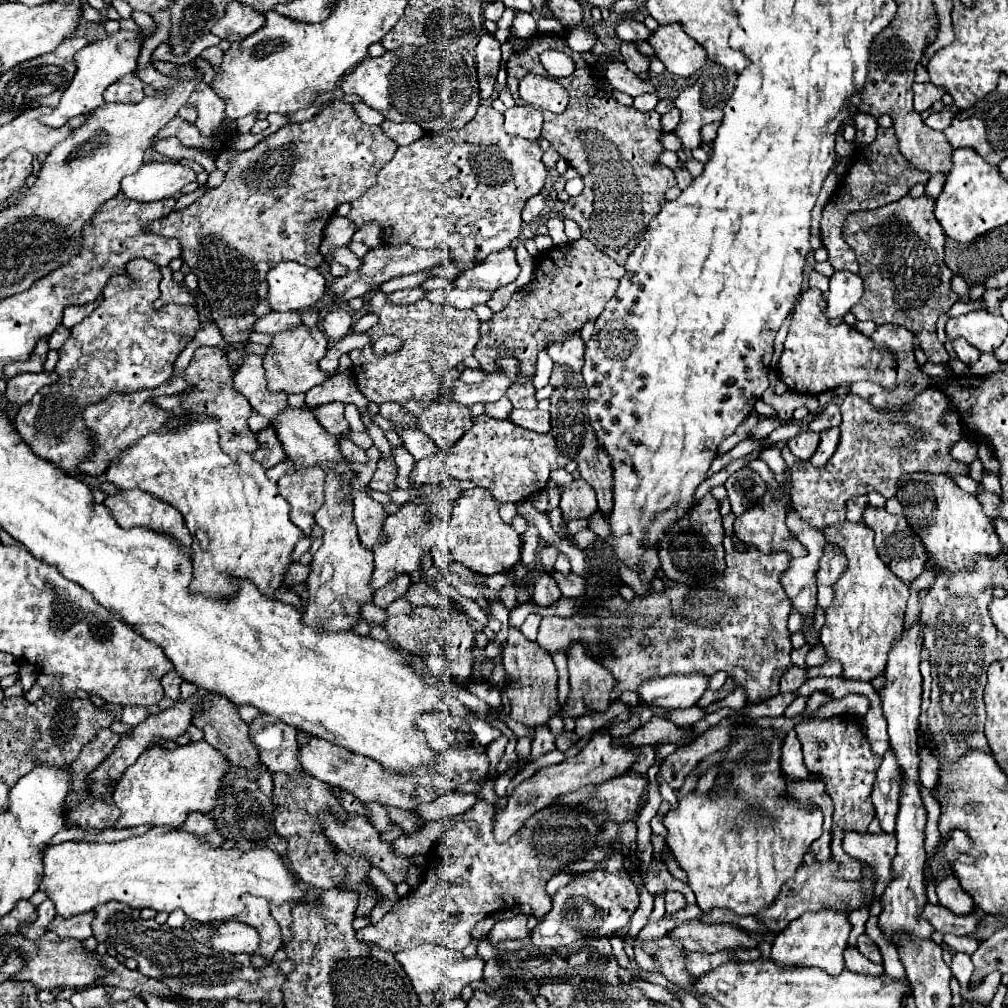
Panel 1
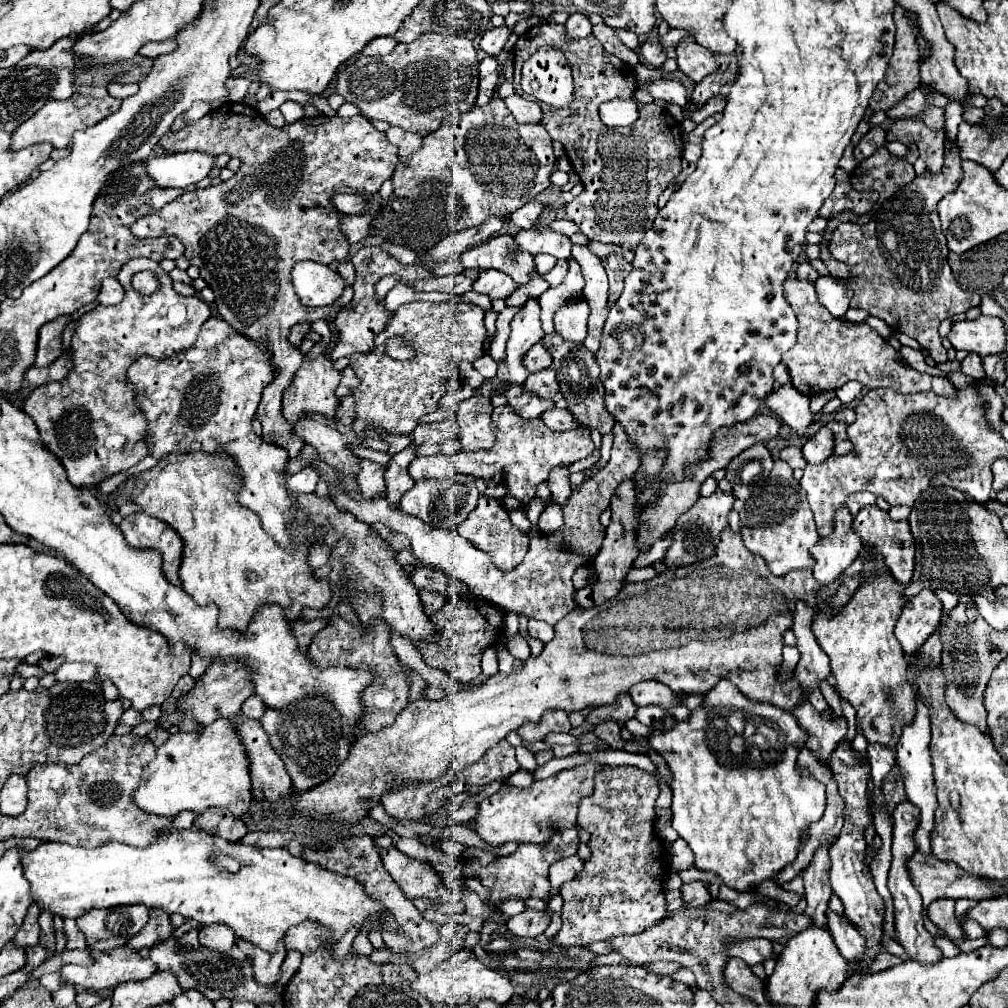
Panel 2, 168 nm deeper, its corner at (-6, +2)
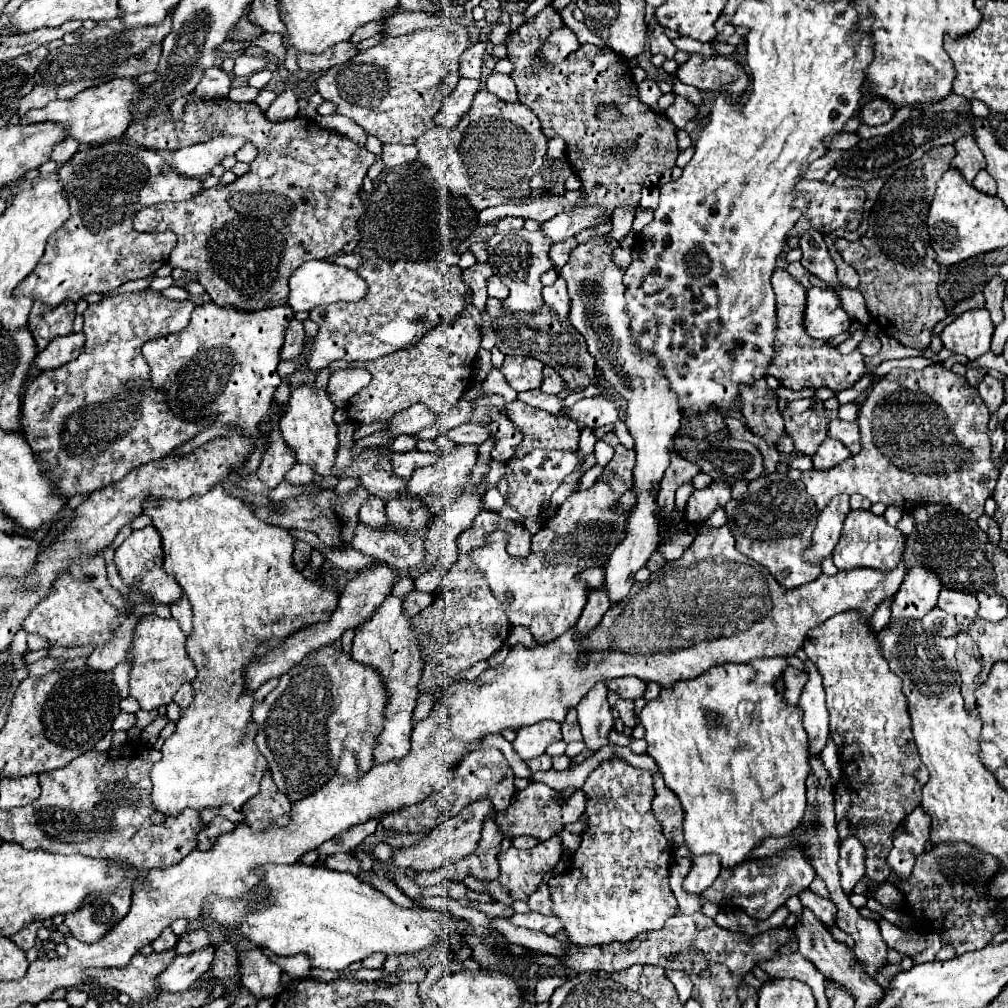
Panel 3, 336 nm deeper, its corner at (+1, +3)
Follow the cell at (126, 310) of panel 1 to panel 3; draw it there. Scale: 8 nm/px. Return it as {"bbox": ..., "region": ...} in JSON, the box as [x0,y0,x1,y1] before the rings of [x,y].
{"bbox":[21,288,205,498],"region":[[[153,288],[105,296],[101,302],[89,304],[83,312],[83,352],[61,368],[41,372],[29,384],[21,408],[21,430],[33,452],[43,460],[43,468],[51,474],[63,496],[71,498],[79,492],[95,492],[107,484],[119,482],[127,472],[131,472],[131,468],[165,458],[173,448],[205,428],[203,422],[195,426],[193,422],[185,422],[167,410],[163,396],[151,388],[149,366],[141,354],[141,346],[145,342],[183,332],[191,320],[193,308],[195,304],[191,300],[169,300]]]}

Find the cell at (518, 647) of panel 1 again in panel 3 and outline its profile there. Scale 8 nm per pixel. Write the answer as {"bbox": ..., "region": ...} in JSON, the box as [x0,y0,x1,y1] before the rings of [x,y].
{"bbox":[513,720,561,760],"region":[[[541,720],[535,726],[519,728],[517,736],[513,740],[513,748],[523,760],[537,758],[545,752],[547,744],[561,740],[559,728],[561,728],[561,724],[555,720]]]}

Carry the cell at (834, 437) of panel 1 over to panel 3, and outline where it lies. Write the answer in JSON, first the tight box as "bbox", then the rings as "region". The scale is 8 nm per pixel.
{"bbox":[827,420,861,454],"region":[[[831,420],[827,436],[837,438],[843,442],[843,446],[851,452],[857,454],[861,450],[861,438],[859,438],[859,428],[855,422],[843,422],[843,420]]]}

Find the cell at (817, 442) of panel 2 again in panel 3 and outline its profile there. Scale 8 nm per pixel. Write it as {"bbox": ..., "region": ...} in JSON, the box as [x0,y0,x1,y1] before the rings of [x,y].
{"bbox":[811,438,849,470],"region":[[[827,438],[823,440],[823,444],[817,448],[817,452],[811,456],[813,460],[813,468],[815,470],[827,470],[833,468],[835,464],[843,462],[845,458],[849,458],[849,450],[835,438]]]}

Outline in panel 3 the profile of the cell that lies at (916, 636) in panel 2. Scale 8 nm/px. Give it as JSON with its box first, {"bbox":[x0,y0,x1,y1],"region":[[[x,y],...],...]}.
{"bbox":[891,566,941,622],"region":[[[913,566],[895,594],[895,602],[891,606],[891,622],[895,620],[921,620],[927,612],[937,606],[941,582],[939,578],[925,570],[923,566]]]}

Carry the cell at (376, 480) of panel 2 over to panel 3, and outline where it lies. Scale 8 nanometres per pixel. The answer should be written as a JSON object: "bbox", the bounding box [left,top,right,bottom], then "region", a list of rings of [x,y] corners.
{"bbox":[359,496,387,528],"region":[[[371,496],[371,500],[365,500],[363,508],[359,510],[359,520],[371,528],[379,528],[379,526],[387,524],[385,502],[377,496]]]}

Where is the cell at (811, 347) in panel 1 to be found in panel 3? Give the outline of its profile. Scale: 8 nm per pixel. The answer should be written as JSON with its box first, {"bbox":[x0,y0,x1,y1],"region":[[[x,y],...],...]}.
{"bbox":[767,270,867,390],"region":[[[775,270],[771,276],[771,284],[777,296],[777,336],[775,336],[775,354],[773,362],[767,370],[769,376],[775,376],[781,386],[789,390],[801,388],[821,388],[827,386],[831,390],[843,390],[853,386],[867,370],[865,356],[855,348],[851,354],[841,354],[837,346],[829,346],[829,342],[815,340],[807,336],[803,330],[803,308],[805,308],[805,288],[787,272]]]}

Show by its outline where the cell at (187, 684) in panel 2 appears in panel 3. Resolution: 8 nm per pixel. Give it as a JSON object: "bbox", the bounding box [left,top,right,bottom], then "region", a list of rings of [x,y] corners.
{"bbox":[173,682,193,708],"region":[[[187,682],[187,684],[183,684],[183,686],[175,692],[173,702],[179,704],[181,708],[187,708],[187,706],[191,704],[191,700],[193,700],[193,686]]]}

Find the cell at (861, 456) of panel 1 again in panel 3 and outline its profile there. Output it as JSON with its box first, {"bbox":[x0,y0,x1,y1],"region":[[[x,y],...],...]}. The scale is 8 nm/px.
{"bbox":[801,366,999,520],"region":[[[927,366],[923,370],[893,370],[879,378],[867,392],[865,400],[859,404],[857,420],[861,430],[861,452],[843,460],[829,470],[807,470],[801,472],[801,482],[807,494],[815,500],[821,512],[829,500],[837,494],[861,494],[873,504],[883,502],[885,506],[897,506],[909,510],[927,502],[949,504],[971,520],[983,514],[983,504],[995,490],[995,480],[999,480],[999,468],[991,464],[991,442],[987,434],[989,408],[983,404],[977,386],[971,388],[967,378],[953,374],[943,366]]]}

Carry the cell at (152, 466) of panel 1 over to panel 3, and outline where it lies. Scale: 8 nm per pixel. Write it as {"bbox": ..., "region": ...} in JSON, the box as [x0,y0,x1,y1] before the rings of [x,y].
{"bbox":[151,486,339,816],"region":[[[215,486],[199,496],[189,496],[187,500],[161,498],[157,510],[159,518],[151,520],[163,538],[163,568],[175,576],[193,610],[193,634],[187,640],[187,652],[197,666],[197,678],[193,682],[193,702],[181,712],[175,732],[161,748],[161,760],[151,768],[151,800],[155,810],[173,816],[185,808],[203,810],[219,808],[223,804],[231,804],[235,810],[241,810],[241,806],[259,792],[259,782],[263,770],[267,768],[265,756],[253,742],[253,696],[245,694],[241,668],[261,652],[279,646],[281,640],[295,630],[313,622],[325,622],[337,604],[339,592],[335,590],[335,580],[328,574],[311,581],[297,572],[291,558],[295,544],[291,532],[259,520],[249,504],[227,494],[223,486]]]}

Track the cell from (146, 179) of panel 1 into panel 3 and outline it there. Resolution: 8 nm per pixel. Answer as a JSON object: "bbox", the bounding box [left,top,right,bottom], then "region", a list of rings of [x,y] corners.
{"bbox":[171,136,245,178],"region":[[[219,136],[203,144],[193,144],[173,152],[171,168],[175,168],[179,176],[203,178],[215,164],[219,164],[227,156],[233,156],[243,144],[245,138],[233,138],[233,136]]]}

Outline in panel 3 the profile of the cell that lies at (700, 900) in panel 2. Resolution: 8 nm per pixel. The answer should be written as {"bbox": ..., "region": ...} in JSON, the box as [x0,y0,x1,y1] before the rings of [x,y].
{"bbox":[683,854,721,896],"region":[[[715,854],[695,856],[693,858],[693,868],[687,874],[687,878],[683,880],[685,892],[701,896],[713,884],[713,880],[719,876],[719,872],[721,872],[719,856],[715,856]]]}

